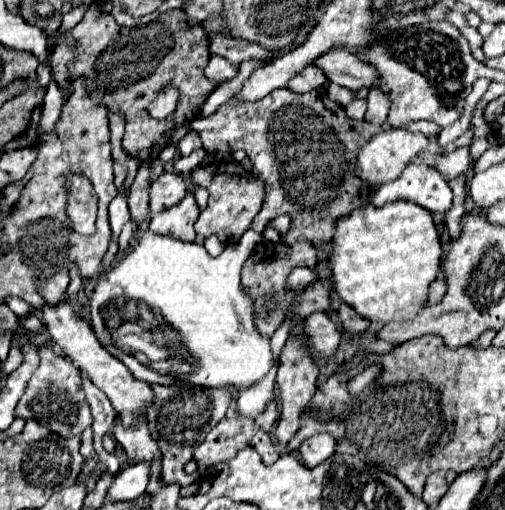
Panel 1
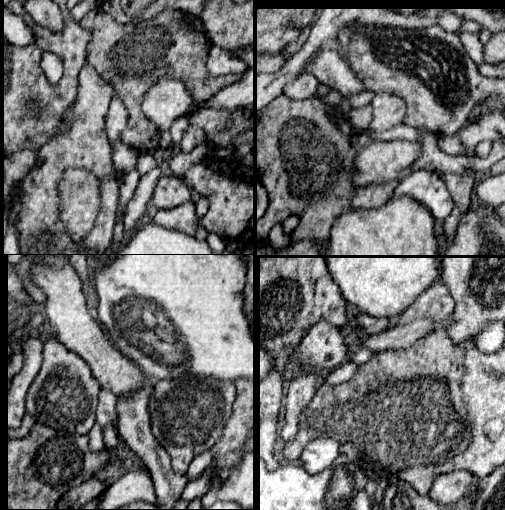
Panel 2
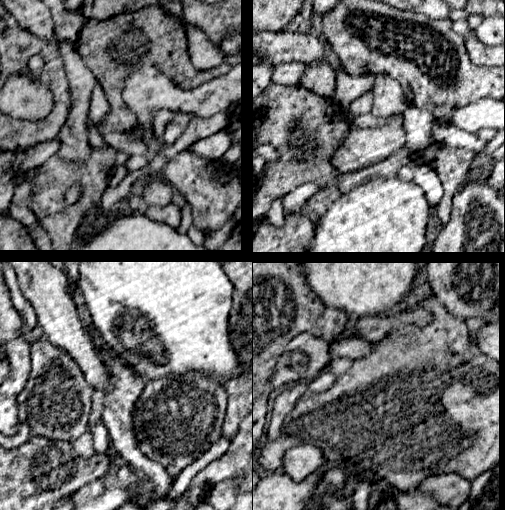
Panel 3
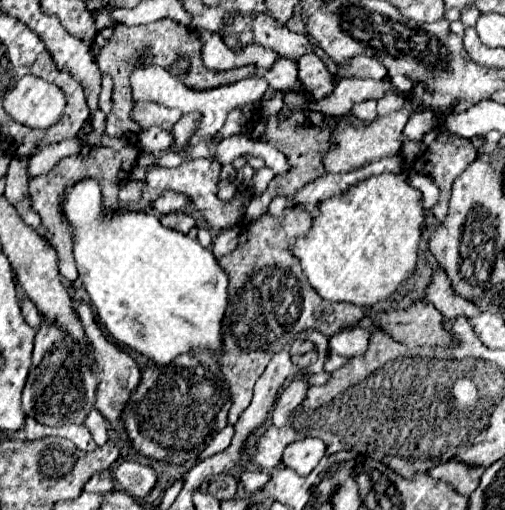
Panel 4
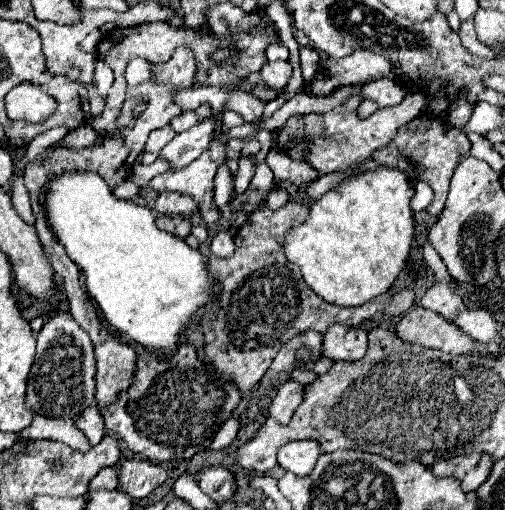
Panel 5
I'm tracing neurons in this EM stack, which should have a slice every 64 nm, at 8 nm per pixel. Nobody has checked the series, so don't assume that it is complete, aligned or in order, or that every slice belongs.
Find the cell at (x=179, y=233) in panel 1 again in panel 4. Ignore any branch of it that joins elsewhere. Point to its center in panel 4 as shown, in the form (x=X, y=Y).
(x=182, y=222)

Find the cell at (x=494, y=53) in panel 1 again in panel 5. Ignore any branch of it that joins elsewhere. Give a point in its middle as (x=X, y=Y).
(x=492, y=27)

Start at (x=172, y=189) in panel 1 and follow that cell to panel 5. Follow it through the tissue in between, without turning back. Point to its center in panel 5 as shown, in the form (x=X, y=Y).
(x=168, y=204)

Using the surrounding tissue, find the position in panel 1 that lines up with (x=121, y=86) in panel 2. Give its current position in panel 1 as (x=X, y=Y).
(x=118, y=88)

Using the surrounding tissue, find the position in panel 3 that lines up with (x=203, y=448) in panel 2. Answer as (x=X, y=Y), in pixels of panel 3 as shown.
(x=194, y=455)

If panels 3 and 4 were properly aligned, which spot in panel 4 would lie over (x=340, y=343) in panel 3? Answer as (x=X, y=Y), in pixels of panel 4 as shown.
(x=346, y=335)

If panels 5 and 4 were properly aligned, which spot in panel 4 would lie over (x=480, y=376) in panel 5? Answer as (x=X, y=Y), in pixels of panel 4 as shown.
(x=480, y=376)

